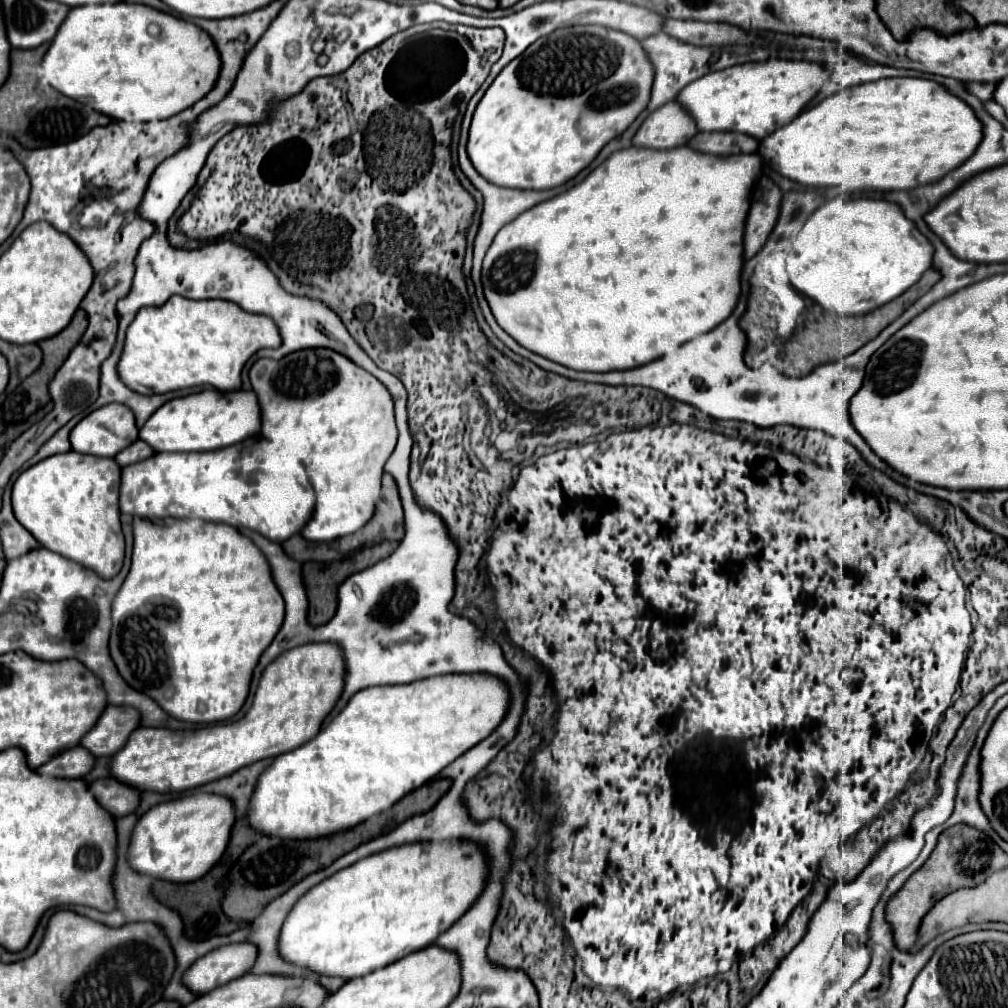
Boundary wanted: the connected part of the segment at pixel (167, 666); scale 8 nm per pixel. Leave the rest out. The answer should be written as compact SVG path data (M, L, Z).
M134 517L132 523L134 535L134 551L132 551L132 565L130 571L112 601L112 631L110 631L110 657L120 673L120 677L136 691L152 697L170 717L188 721L188 723L214 723L224 721L240 711L246 701L248 685L252 677L252 669L256 667L264 649L272 643L274 635L278 633L284 621L284 603L278 595L270 579L270 567L266 567L266 559L258 547L244 535L240 535L234 527L224 523L204 523L198 519L162 519L162 521L148 521Z

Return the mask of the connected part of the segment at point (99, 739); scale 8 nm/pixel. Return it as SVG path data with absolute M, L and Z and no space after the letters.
M108 705L96 725L80 739L80 745L94 757L110 757L128 739L130 731L138 727L140 715L134 707Z

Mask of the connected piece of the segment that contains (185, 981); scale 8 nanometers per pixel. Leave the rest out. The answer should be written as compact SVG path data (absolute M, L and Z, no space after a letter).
M250 943L224 945L192 963L182 975L182 985L194 995L204 995L242 977L250 969L250 963L254 963L254 947Z

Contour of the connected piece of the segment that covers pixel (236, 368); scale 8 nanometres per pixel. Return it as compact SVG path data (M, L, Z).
M174 295L162 307L146 307L136 313L126 331L124 351L118 361L118 377L130 391L140 395L156 395L200 385L210 385L218 391L234 391L242 385L240 373L244 363L264 347L280 347L278 329L270 319L262 315L246 315L246 311L230 301L190 301Z

